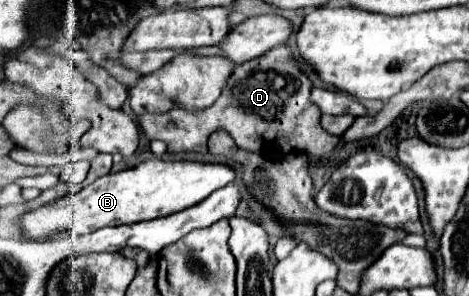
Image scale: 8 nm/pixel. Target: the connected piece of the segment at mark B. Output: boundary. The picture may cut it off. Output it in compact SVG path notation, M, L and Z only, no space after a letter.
M148 159L140 165L108 173L96 179L92 185L84 187L76 195L68 195L34 211L28 211L20 219L20 231L30 239L44 239L56 231L72 231L76 235L86 235L102 227L138 223L148 219L158 219L184 211L200 201L204 201L216 189L232 183L236 169L224 163L200 163L200 161L162 161Z

